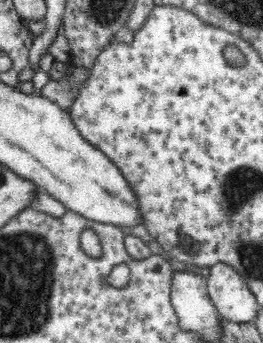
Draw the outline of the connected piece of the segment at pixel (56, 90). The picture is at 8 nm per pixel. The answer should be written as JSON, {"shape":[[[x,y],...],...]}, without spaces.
{"shape":[[[82,68],[74,69],[74,73],[71,76],[65,74],[57,82],[50,80],[43,89],[39,89],[39,94],[52,103],[58,104],[64,111],[69,111],[69,107],[73,105],[73,101],[75,101],[81,89],[81,83],[88,75],[89,71],[85,71]]]}

